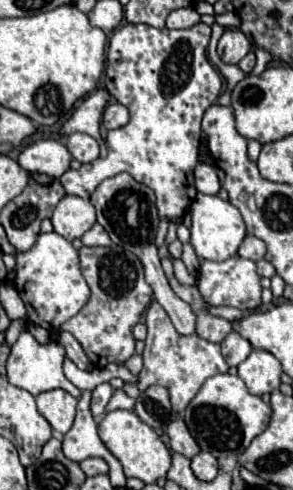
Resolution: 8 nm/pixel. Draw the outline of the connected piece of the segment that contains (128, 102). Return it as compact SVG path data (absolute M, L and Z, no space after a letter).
M202 22L186 30L158 30L148 24L116 28L108 44L106 88L130 110L130 122L108 132L106 158L82 164L78 170L66 170L60 176L66 194L86 200L102 180L128 172L154 190L162 218L182 220L192 198L196 198L192 170L198 164L202 114L216 102L223 85L220 73L208 62L208 42L210 26Z

